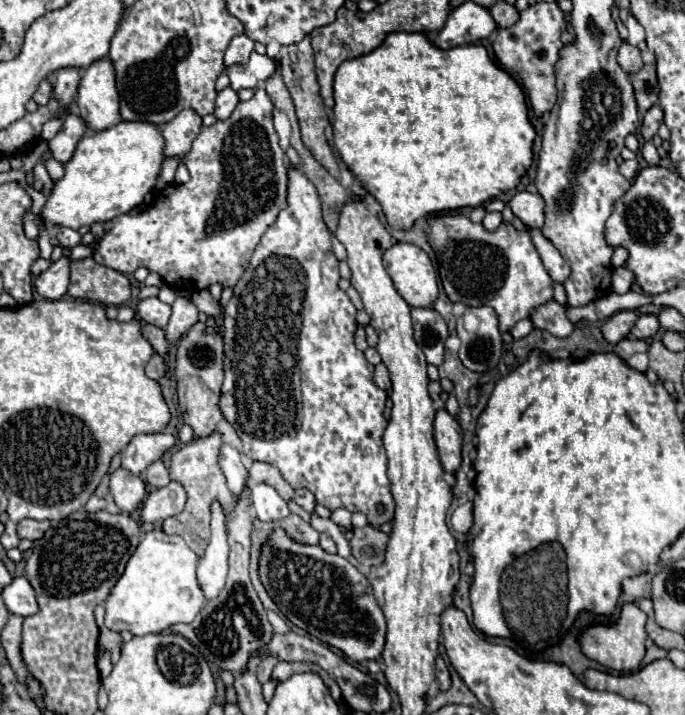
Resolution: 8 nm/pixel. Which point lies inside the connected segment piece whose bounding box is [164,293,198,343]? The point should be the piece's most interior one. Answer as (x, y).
(184, 313)

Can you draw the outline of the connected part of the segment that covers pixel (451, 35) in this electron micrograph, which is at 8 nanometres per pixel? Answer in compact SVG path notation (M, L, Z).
M462 3L456 11L450 11L446 25L438 31L432 43L440 49L450 49L466 43L476 43L486 39L496 31L496 23L486 7L476 3Z

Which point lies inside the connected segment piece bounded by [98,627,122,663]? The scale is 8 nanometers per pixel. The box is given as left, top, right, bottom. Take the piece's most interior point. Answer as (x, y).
(112, 642)

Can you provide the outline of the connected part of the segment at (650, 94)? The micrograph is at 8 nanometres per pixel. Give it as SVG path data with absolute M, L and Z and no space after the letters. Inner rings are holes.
M644 65L638 73L630 75L630 81L634 85L634 93L636 93L636 103L638 109L644 113L650 107L658 105L658 81L656 81L656 67L652 65Z

